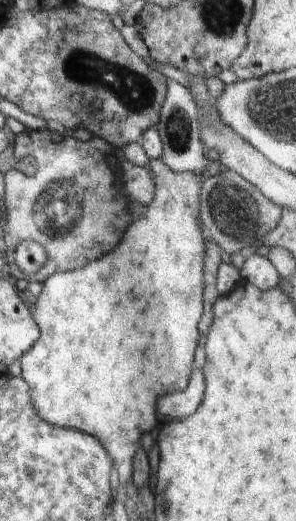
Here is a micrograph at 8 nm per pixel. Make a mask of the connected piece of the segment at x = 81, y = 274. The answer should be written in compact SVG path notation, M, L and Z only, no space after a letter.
M152 159L151 175L153 176L154 198L152 204L147 206L146 214L138 216L138 218L130 219L128 228L124 230L124 236L120 240L120 244L116 246L116 250L112 250L112 254L106 254L104 258L96 260L96 262L88 262L84 268L78 267L70 272L52 273L46 282L42 282L42 291L36 300L33 313L36 322L40 325L40 340L22 358L20 358L20 366L22 369L21 377L24 382L31 386L31 397L34 399L35 409L39 411L40 418L46 418L46 422L50 422L52 426L60 426L60 428L76 428L82 432L92 434L94 438L98 438L98 442L104 446L108 456L112 458L113 468L118 472L119 482L124 486L130 482L132 476L132 468L134 458L139 449L140 436L144 432L149 434L157 434L160 426L158 404L156 398L164 392L172 392L172 390L184 390L194 366L194 350L198 346L198 322L203 312L203 290L204 290L204 258L206 258L206 238L202 234L203 226L200 218L200 186L202 186L202 178L193 172L174 172L170 170L164 161L160 159Z

